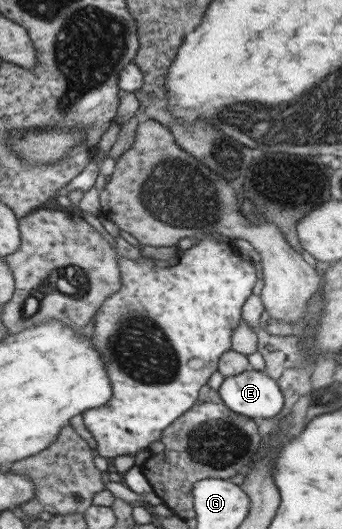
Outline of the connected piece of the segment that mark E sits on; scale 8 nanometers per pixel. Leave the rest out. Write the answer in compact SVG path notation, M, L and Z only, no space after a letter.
M248 369L242 373L225 377L218 386L217 393L221 396L224 405L230 408L234 413L242 414L244 417L254 419L254 417L262 417L262 419L272 418L284 408L284 395L279 390L278 384L263 371Z

